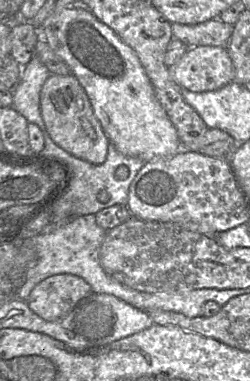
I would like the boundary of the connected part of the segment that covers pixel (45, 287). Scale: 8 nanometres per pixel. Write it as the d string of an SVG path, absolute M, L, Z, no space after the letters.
M57 274L39 282L30 292L26 303L44 320L57 321L91 293L91 286L81 277Z

